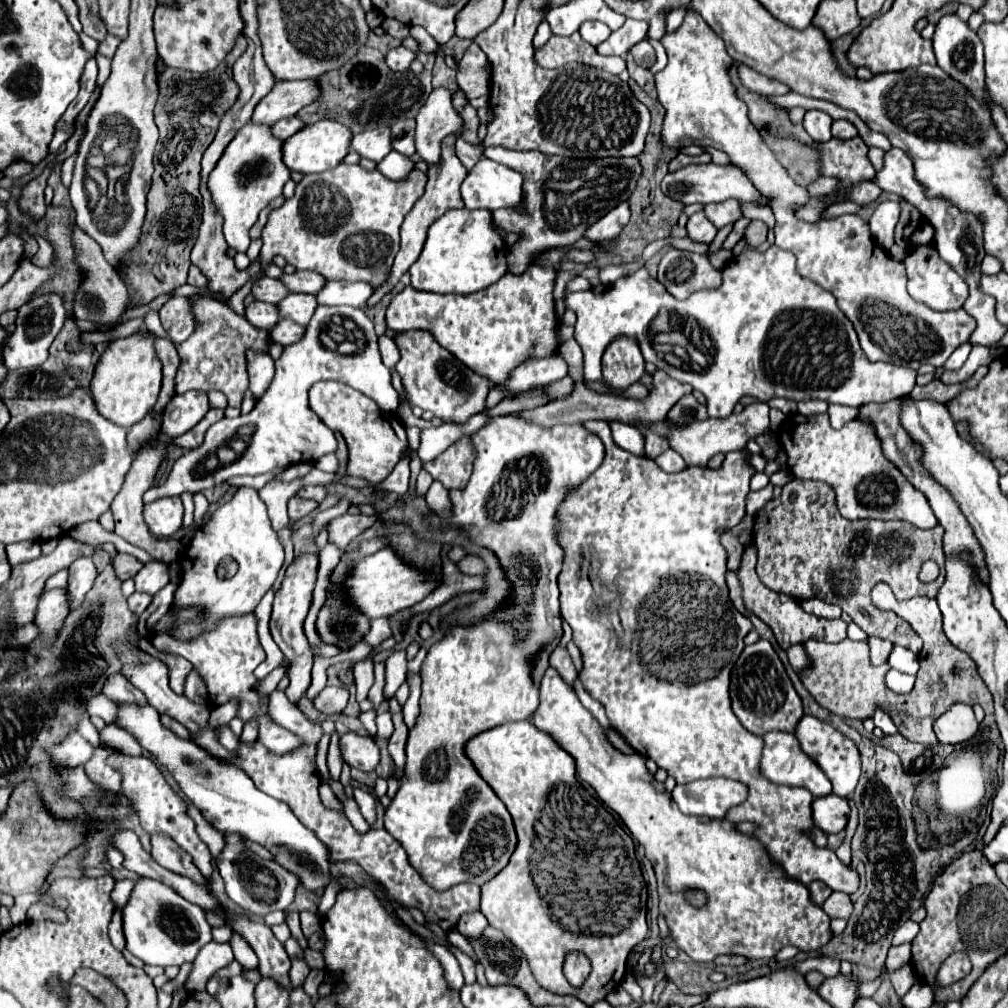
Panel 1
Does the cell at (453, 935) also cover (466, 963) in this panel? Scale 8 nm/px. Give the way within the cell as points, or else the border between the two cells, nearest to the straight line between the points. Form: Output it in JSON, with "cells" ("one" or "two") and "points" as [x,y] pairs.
{"cells":"two","points":[[451,946],[461,949],[463,953],[466,953],[469,957],[475,960]]}

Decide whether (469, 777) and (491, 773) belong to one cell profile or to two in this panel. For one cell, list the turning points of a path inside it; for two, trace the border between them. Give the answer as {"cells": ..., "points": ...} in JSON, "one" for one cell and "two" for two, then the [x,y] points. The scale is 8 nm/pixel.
{"cells":"two","points":[[508,809],[498,795],[494,793],[492,787],[482,779],[477,767],[467,756],[465,748],[467,747],[467,742],[472,740],[473,737]]}

